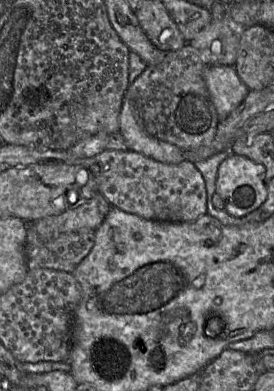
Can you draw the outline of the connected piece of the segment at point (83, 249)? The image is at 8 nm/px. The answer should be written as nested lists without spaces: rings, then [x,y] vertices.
[[[32,224],[27,226],[25,255],[27,267],[53,269],[72,273],[90,253],[95,243],[95,230],[83,228],[42,241]]]

